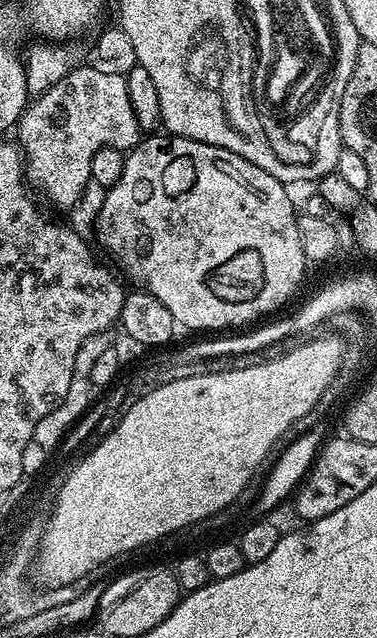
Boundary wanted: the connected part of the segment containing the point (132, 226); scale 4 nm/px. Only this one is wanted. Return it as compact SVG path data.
M161 135L162 137L150 137L138 142L133 149L126 153L126 162L124 163L124 171L120 175L120 179L115 185L109 186L106 191L106 198L104 199L104 207L100 207L100 215L98 216L98 224L96 226L96 237L102 240L104 248L110 252L110 257L116 264L122 268L121 276L125 278L127 282L135 281L139 290L150 293L156 299L160 299L160 303L164 303L164 307L168 307L168 311L172 311L175 322L179 326L187 325L190 329L220 329L216 331L226 331L229 325L244 325L240 327L246 327L249 321L254 321L257 317L262 317L265 313L270 313L273 309L278 309L294 292L298 289L298 284L302 281L302 276L306 273L308 268L308 262L304 255L304 247L300 247L300 231L298 230L298 218L299 214L294 213L294 205L290 202L290 193L283 182L278 181L272 175L268 175L268 171L260 171L260 167L256 167L252 163L248 163L248 159L240 159L240 155L232 155L232 151L224 151L224 147L212 147L208 143L196 143L192 139L184 139L183 137L176 137L173 135Z

